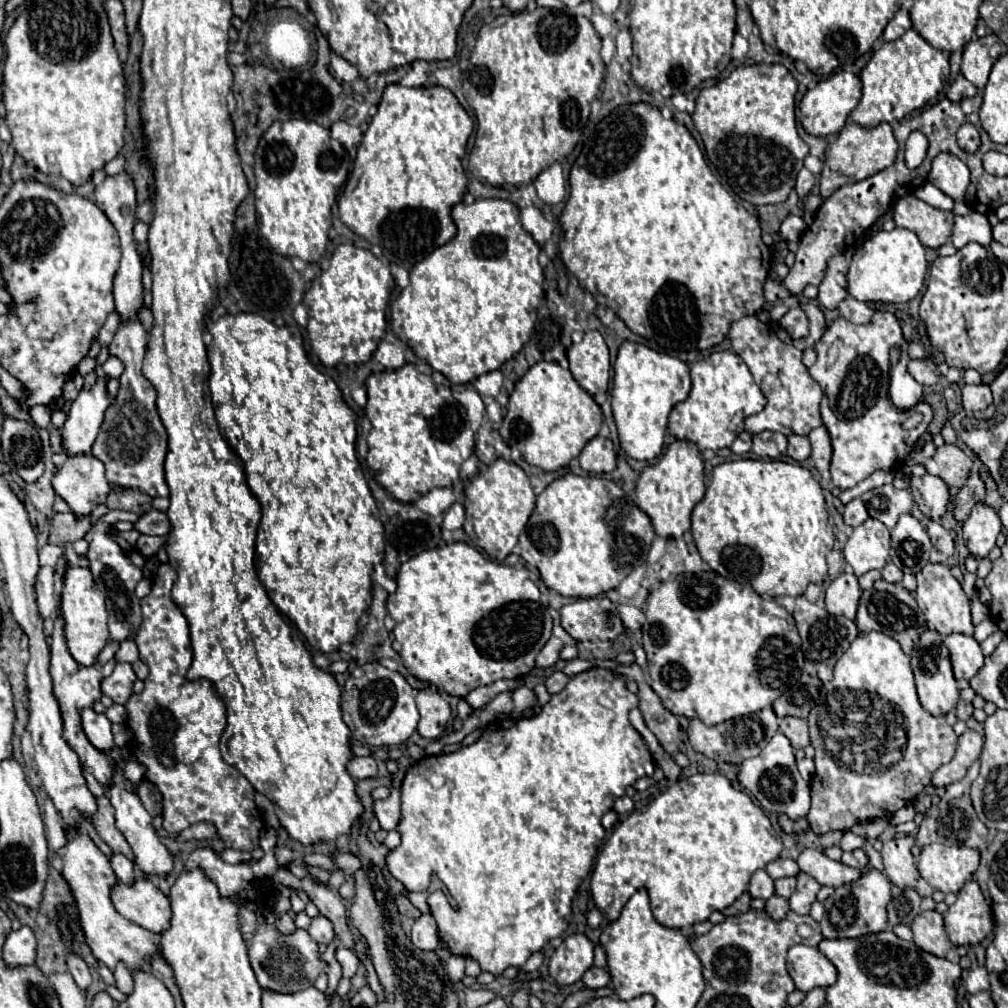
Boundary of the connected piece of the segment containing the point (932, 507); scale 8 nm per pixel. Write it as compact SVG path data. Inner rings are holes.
M925 474L923 478L911 478L909 482L913 490L913 498L919 506L919 510L925 514L929 520L939 520L947 514L947 506L951 500L949 486L945 480L933 474Z

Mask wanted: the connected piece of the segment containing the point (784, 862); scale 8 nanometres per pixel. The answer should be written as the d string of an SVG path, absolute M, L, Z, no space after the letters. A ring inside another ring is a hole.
M777 858L773 862L767 864L767 874L771 878L785 878L785 876L797 876L799 874L799 866L795 860L789 860L789 858Z

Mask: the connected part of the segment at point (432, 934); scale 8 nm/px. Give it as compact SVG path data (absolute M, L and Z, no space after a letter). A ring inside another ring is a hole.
M413 892L407 894L407 898L417 906L421 908L421 918L415 920L413 924L413 930L411 930L411 942L419 948L419 950L435 950L435 944L439 944L439 930L437 930L437 924L435 924L435 918L431 916L431 912L427 910L425 906L425 898L427 896L417 896Z

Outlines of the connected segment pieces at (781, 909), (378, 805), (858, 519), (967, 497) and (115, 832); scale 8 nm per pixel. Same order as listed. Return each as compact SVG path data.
M771 896L771 898L767 900L765 910L771 914L773 920L779 922L779 920L783 920L783 918L787 916L787 912L789 912L789 900L783 898L783 896Z
M391 790L391 796L385 800L375 802L375 816L381 822L383 830L395 830L401 820L401 806L399 806L399 790Z
M855 498L855 500L851 500L851 502L845 506L843 518L845 518L845 524L849 524L849 526L855 528L855 526L863 524L863 522L869 518L869 514L867 514L865 504L863 504L859 498Z
M971 474L969 480L967 480L967 484L957 494L957 508L953 512L955 520L959 524L963 524L967 520L971 508L977 502L981 502L981 500L985 500L985 484L983 484L983 480L977 474Z
M101 796L97 798L97 814L93 816L93 826L97 830L97 834L113 848L115 854L123 854L125 858L129 858L131 862L135 862L131 846L127 844L123 832L119 832L119 828L115 828L115 808L111 808L111 802Z

